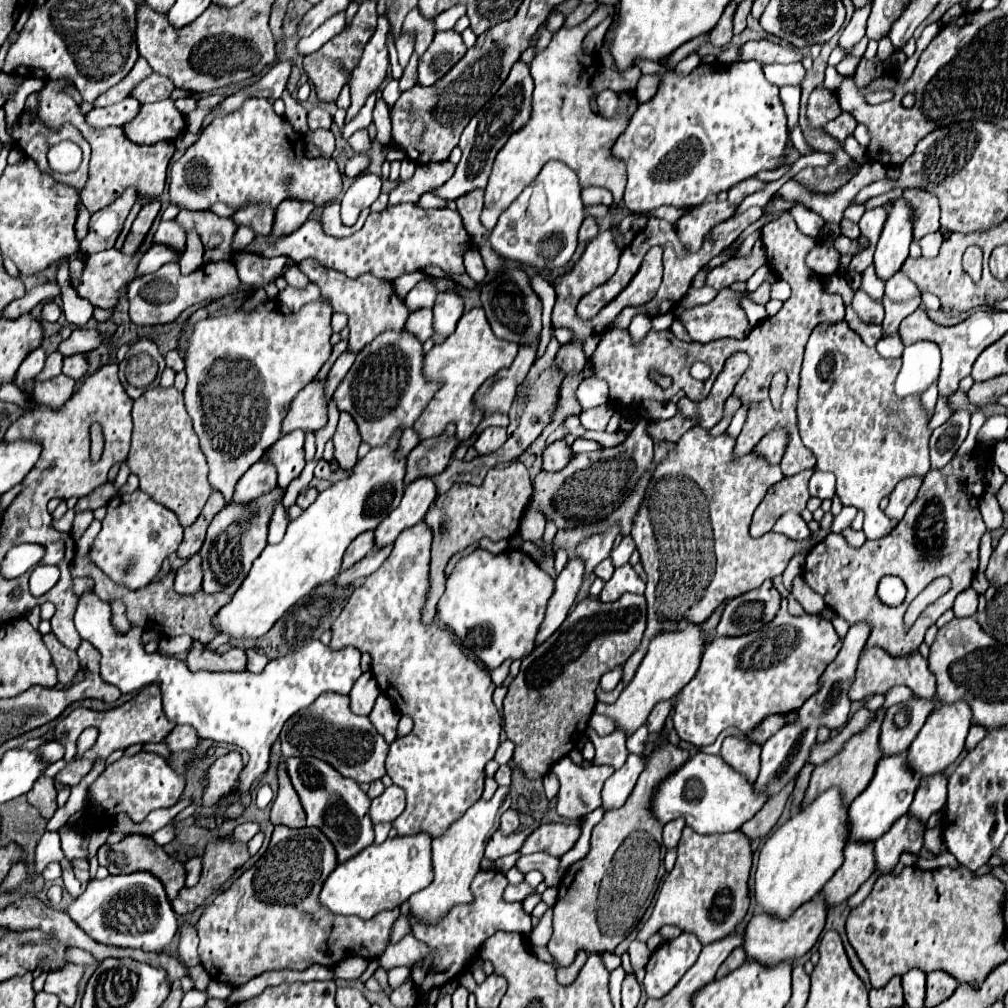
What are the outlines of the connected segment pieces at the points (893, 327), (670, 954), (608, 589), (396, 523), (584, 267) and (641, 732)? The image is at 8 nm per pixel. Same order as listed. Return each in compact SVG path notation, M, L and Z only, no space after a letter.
M887 295L883 297L883 307L885 307L885 321L883 321L883 329L885 329L885 335L891 335L899 329L901 321L911 315L921 303L921 297L913 297L913 299L907 299L907 301L893 301L889 299Z
M681 933L677 939L659 945L645 965L647 975L643 979L643 987L647 997L665 997L687 973L687 969L697 961L699 953L701 943L693 933Z
M623 565L615 569L615 575L611 577L611 581L605 583L605 587L599 593L599 599L603 603L613 603L623 593L643 593L643 591L645 591L645 583L635 573L635 569L631 565Z
M421 477L411 481L405 489L401 505L395 511L391 511L375 529L375 547L385 547L389 543L395 543L395 539L403 529L409 529L419 521L423 521L435 497L437 497L437 487L431 477Z
M605 231L605 233L599 233L597 239L593 239L581 259L573 265L573 269L569 273L565 273L563 277L555 277L551 281L551 285L555 287L555 293L557 293L557 301L555 301L555 307L553 307L553 317L551 317L551 323L553 327L567 327L571 329L577 337L587 337L587 335L599 335L603 331L609 329L609 325L615 321L615 317L621 313L623 307L627 307L627 303L609 303L601 309L601 313L595 317L595 319L589 319L589 321L583 321L577 313L575 313L575 307L581 299L581 295L589 293L591 289L603 285L605 281L609 281L613 277L613 273L617 271L617 263L619 263L619 255L621 251L617 249L617 245L613 243L613 237L611 237L611 231Z
M639 727L635 733L631 733L627 737L627 749L629 753L637 753L637 755L643 755L643 745L645 745L645 739L647 739L647 727Z

